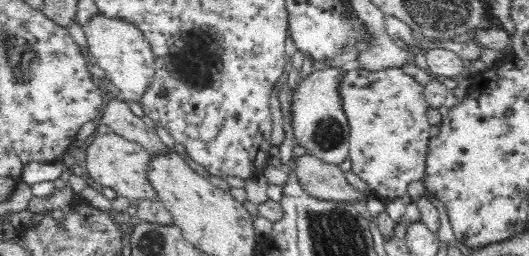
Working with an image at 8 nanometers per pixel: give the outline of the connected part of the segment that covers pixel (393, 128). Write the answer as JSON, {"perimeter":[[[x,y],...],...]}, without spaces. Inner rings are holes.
{"perimeter":[[[397,68],[384,72],[369,72],[361,70],[358,73],[347,73],[340,84],[340,95],[344,103],[344,111],[349,123],[349,160],[351,171],[370,189],[370,195],[378,197],[384,205],[395,199],[408,200],[408,185],[420,181],[426,168],[426,156],[431,125],[428,123],[426,112],[429,104],[423,95],[423,86],[414,79],[402,73]]]}

